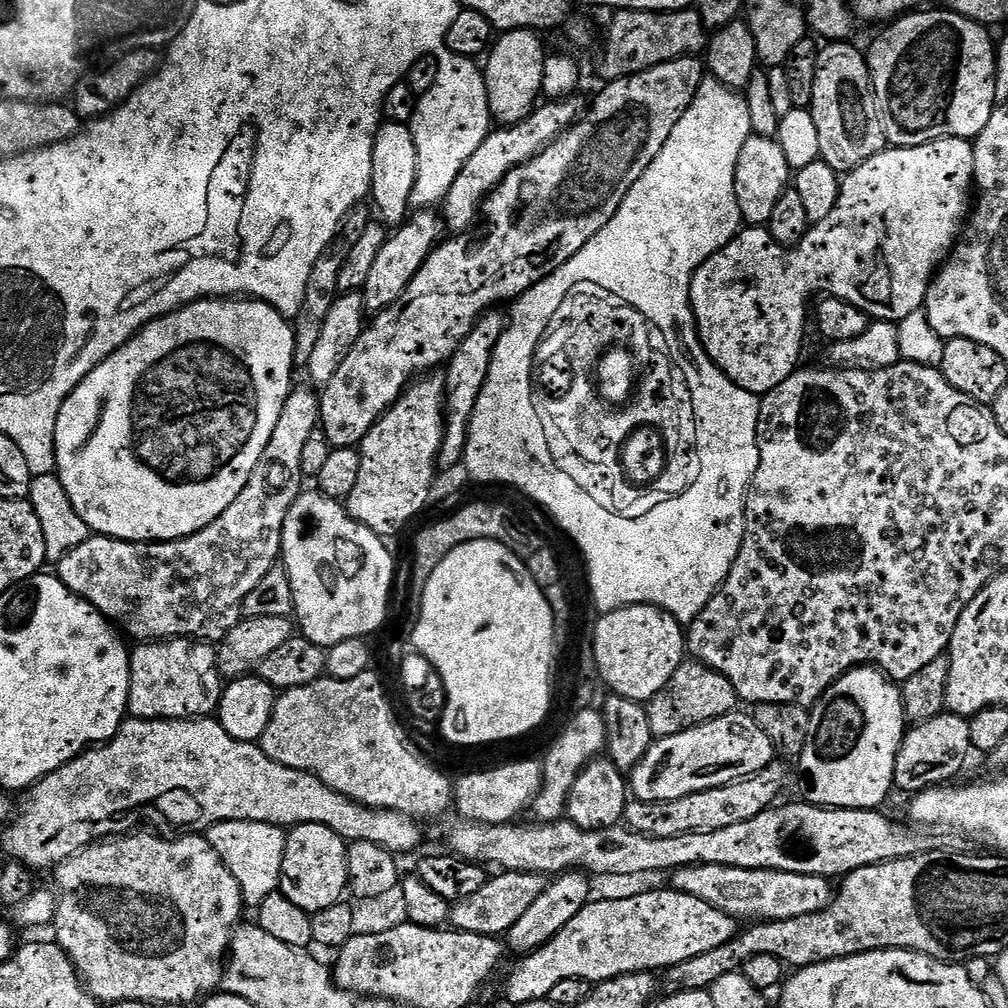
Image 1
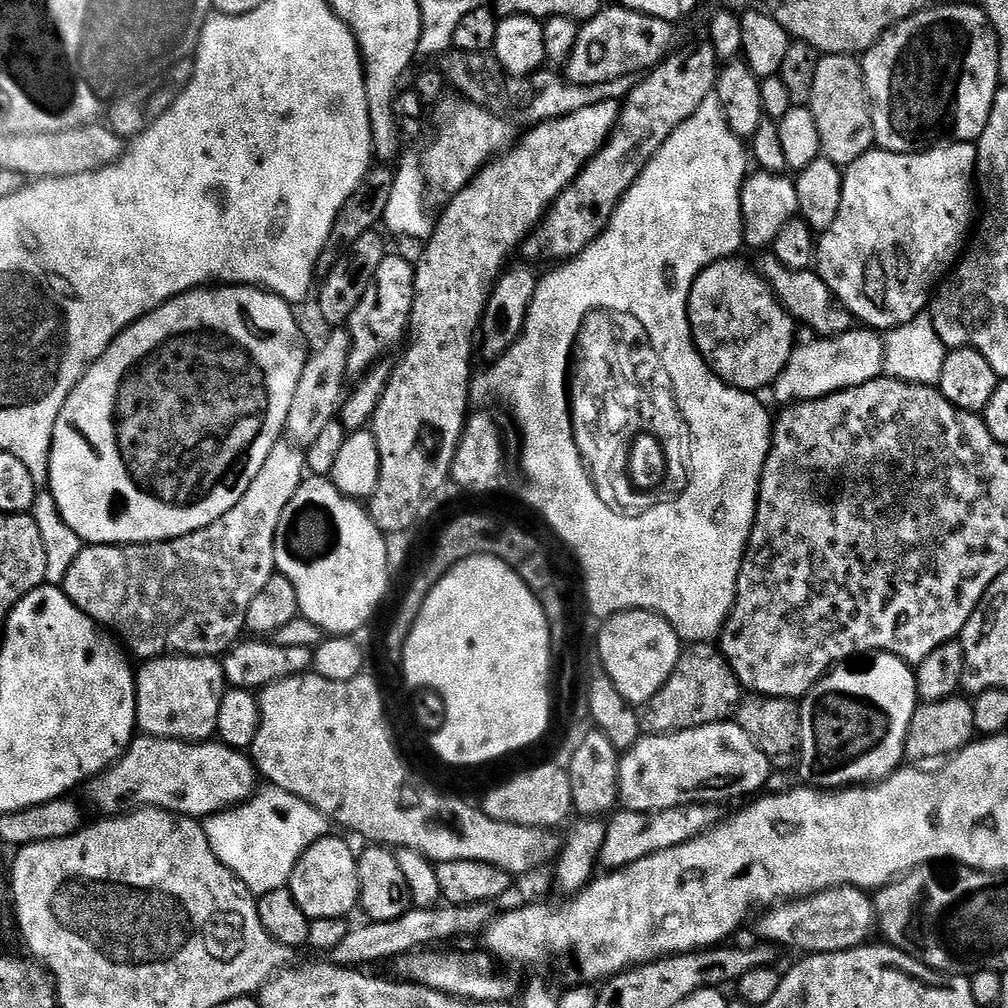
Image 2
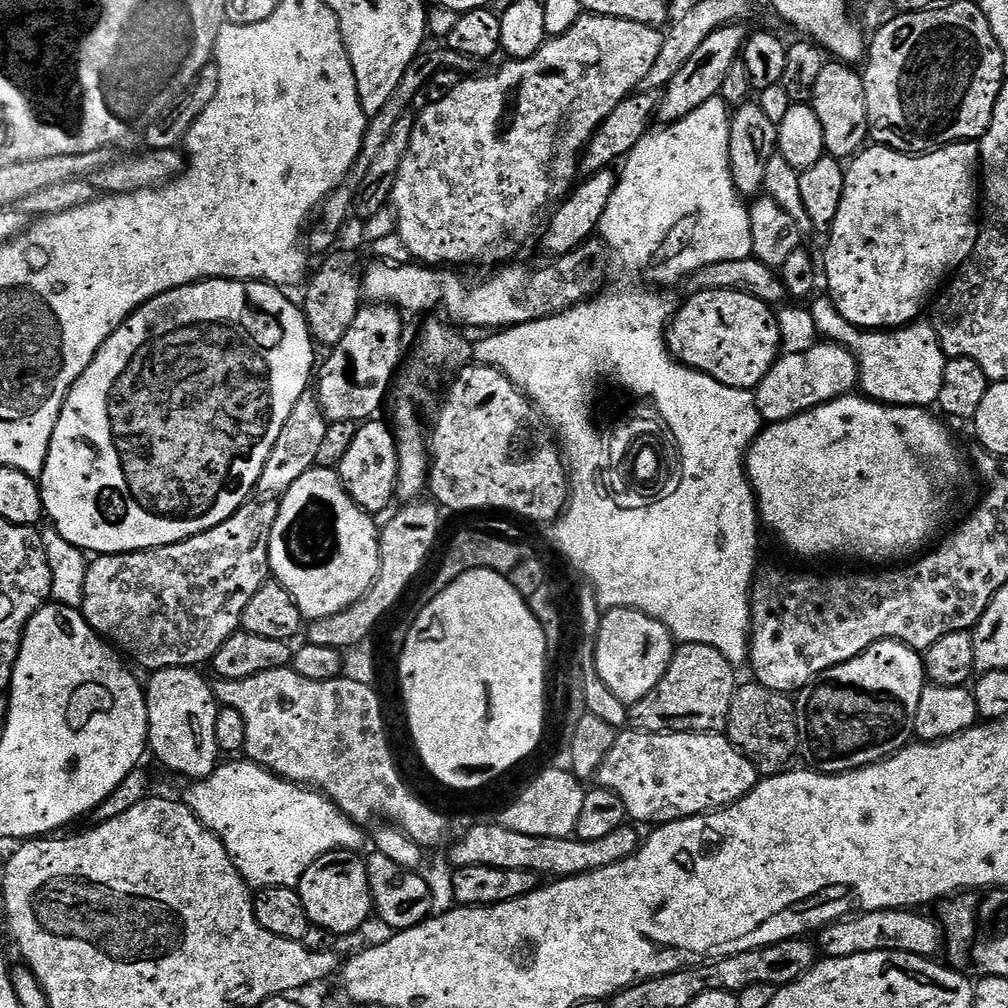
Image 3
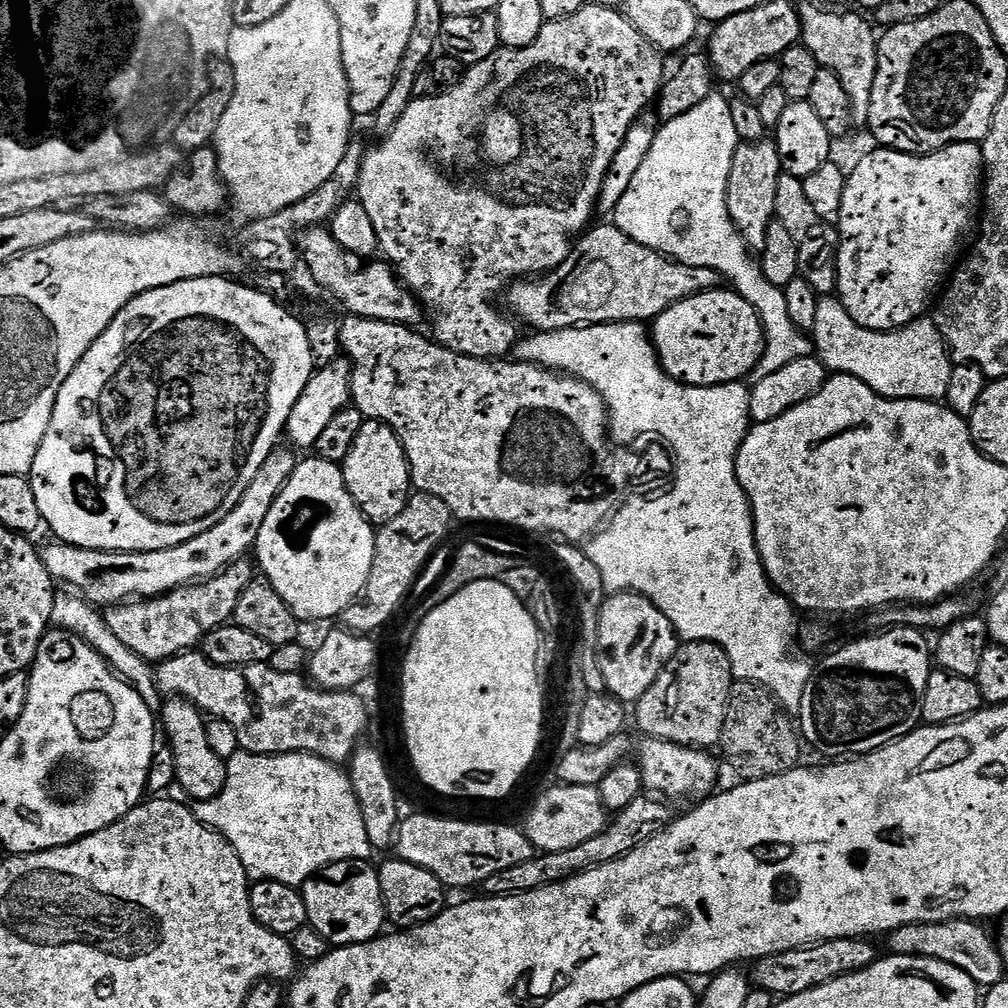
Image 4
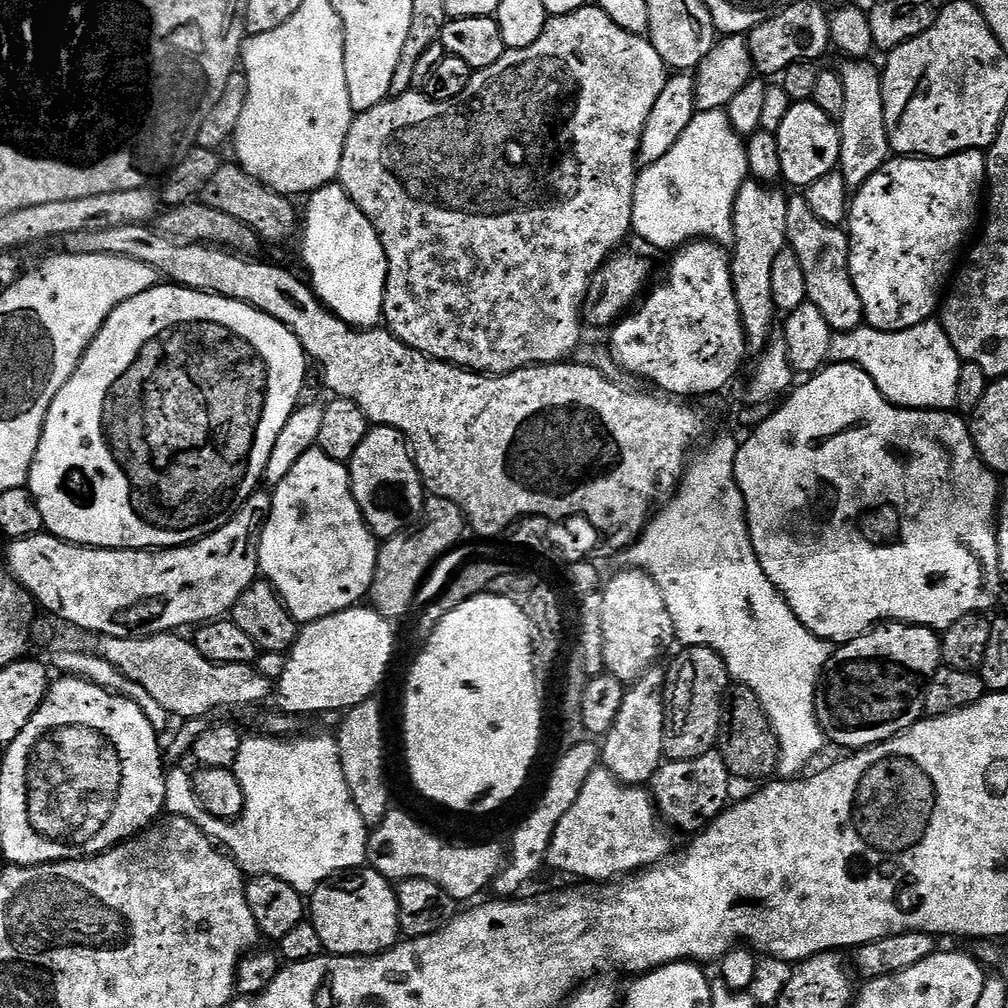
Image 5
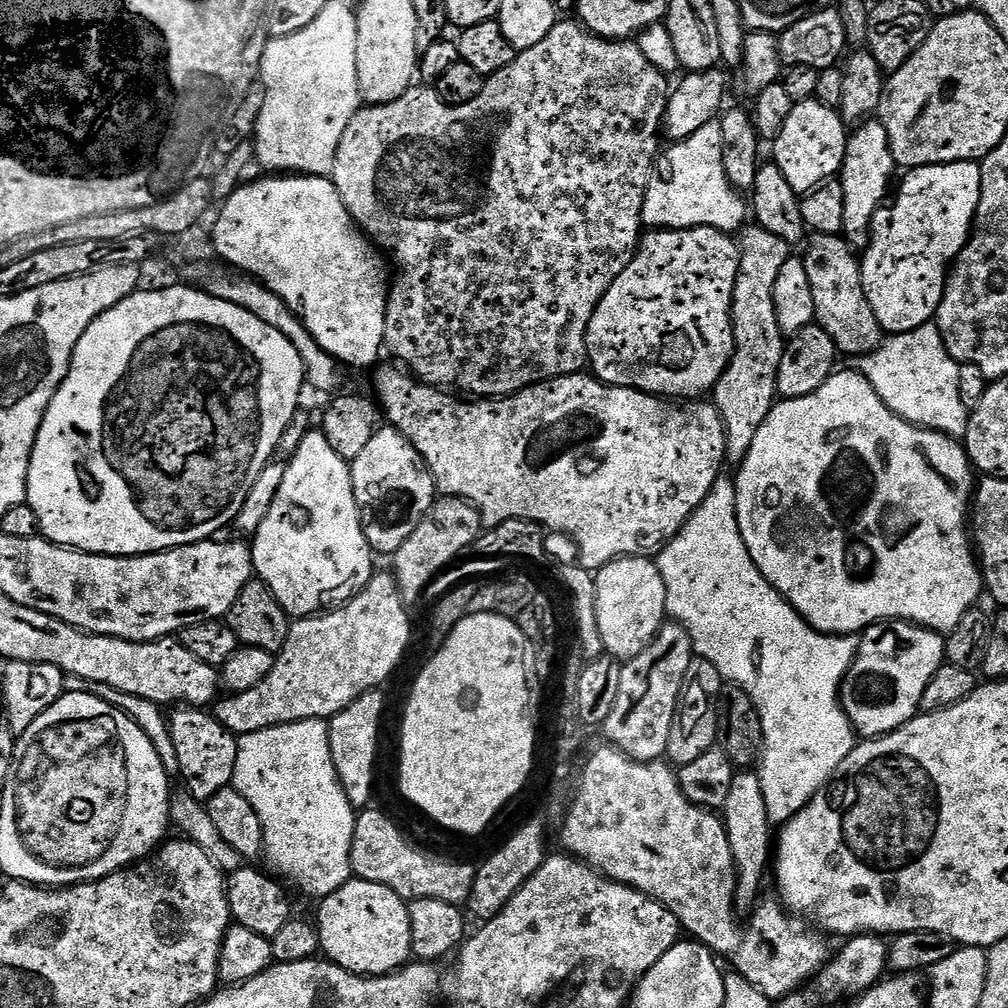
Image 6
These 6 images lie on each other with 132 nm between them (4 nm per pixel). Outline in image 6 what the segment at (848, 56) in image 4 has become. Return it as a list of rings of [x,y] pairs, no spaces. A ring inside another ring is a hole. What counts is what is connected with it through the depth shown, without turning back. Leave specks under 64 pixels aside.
[[[876,118],[863,121],[849,135],[846,158],[838,173],[842,195],[844,195],[842,235],[853,249],[863,250],[868,247],[868,236],[872,232],[872,219],[879,208],[889,199],[890,189],[893,187],[892,175],[895,172],[898,172],[898,165],[890,150],[890,142],[883,124]]]

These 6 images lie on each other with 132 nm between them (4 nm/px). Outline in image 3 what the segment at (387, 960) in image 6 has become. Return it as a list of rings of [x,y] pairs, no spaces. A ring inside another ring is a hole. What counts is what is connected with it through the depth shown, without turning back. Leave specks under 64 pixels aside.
[[[334,851],[318,858],[302,874],[298,891],[302,906],[306,906],[309,921],[315,927],[333,932],[337,938],[344,938],[356,932],[373,915],[372,895],[368,881],[368,866],[363,859],[359,860],[356,852]]]

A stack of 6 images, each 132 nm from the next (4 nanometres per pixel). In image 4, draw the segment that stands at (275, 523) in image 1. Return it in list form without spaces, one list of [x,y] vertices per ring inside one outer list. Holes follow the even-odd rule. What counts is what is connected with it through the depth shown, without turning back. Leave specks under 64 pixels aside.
[[[245,558],[209,580],[186,584],[164,596],[136,598],[131,602],[109,607],[104,612],[104,620],[110,630],[114,630],[115,636],[129,650],[134,650],[134,654],[149,662],[168,660],[171,656],[195,649],[204,641],[206,634],[229,623],[234,614],[234,606],[238,606],[238,598],[242,598],[242,590],[246,590],[253,579],[253,561]]]

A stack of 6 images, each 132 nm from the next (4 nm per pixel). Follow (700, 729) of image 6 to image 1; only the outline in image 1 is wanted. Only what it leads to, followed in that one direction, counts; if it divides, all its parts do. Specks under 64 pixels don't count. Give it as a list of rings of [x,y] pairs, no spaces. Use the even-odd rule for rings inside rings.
[[[685,662],[674,670],[674,678],[654,694],[652,700],[647,701],[650,730],[653,737],[673,736],[682,734],[699,724],[710,722],[714,718],[722,718],[726,714],[737,711],[738,697],[730,678],[721,672],[715,672],[699,662]]]

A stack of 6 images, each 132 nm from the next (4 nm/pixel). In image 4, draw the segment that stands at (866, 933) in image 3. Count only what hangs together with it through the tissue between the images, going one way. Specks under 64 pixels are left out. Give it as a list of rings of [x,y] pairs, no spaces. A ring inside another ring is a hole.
[[[970,920],[911,924],[889,933],[887,951],[895,956],[924,957],[958,966],[964,973],[970,974],[971,980],[979,987],[987,988],[1005,979],[1006,961],[1002,959],[995,939],[991,939],[983,928],[983,925]]]

